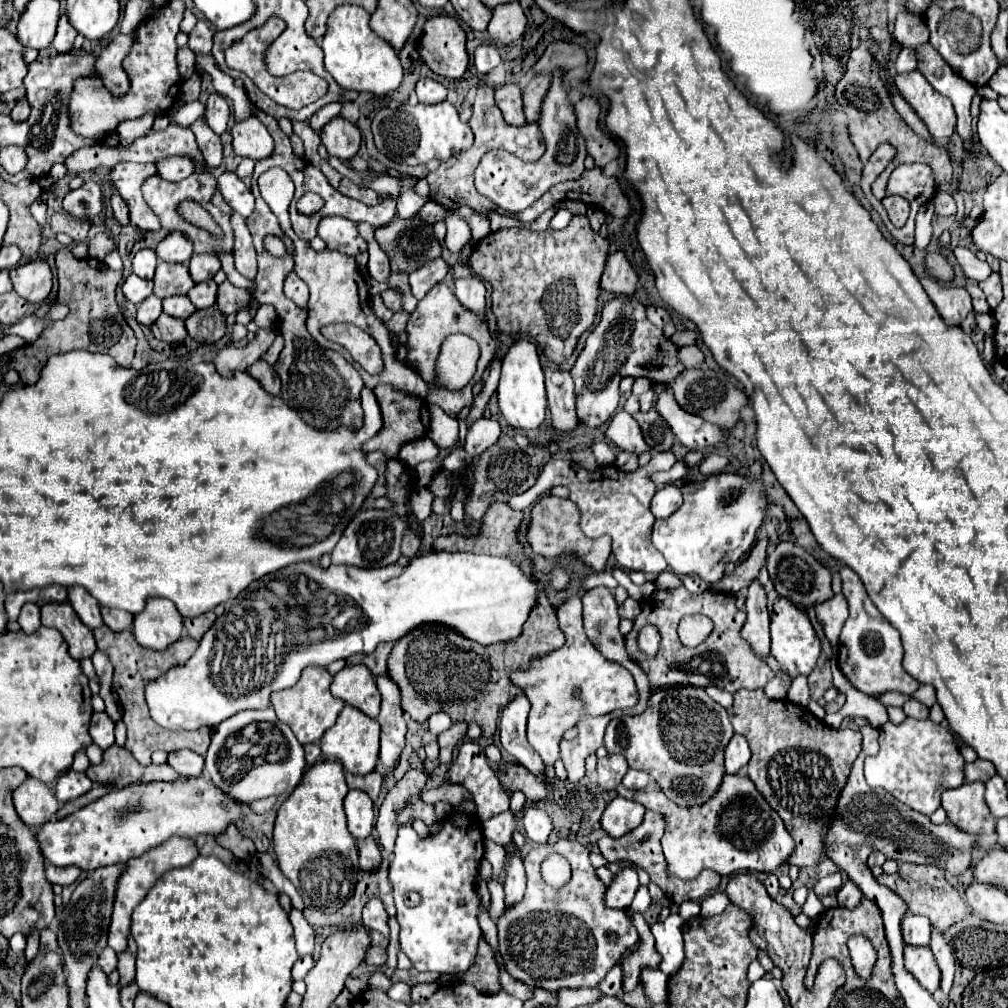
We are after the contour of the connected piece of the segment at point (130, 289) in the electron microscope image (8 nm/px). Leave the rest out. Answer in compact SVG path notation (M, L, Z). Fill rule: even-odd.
M132 273L132 275L126 279L122 291L124 291L124 295L126 295L128 301L132 301L132 303L140 303L140 301L144 301L146 297L152 295L152 281L140 279L138 275Z

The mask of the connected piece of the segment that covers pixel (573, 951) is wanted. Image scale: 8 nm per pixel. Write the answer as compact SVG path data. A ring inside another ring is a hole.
M560 839L554 845L536 845L524 857L528 879L524 901L506 905L496 927L498 953L504 969L528 987L548 991L558 991L562 987L596 987L606 971L618 963L624 951L638 943L638 933L624 911L604 907L602 893L606 887L594 875L588 853L590 849L578 841ZM550 853L560 853L572 867L570 881L560 889L548 887L540 875L540 861ZM608 935L616 935L616 939L612 941Z

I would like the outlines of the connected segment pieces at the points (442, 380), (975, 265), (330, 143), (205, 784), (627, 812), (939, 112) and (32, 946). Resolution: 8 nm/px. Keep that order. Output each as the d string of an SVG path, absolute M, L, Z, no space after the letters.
M450 335L444 339L436 359L436 383L440 389L456 391L468 385L476 373L478 345L468 335Z
M956 247L956 249L954 249L954 257L956 257L956 261L960 263L960 267L962 267L962 271L964 271L964 275L966 275L968 279L984 281L984 279L992 273L992 271L990 271L990 265L988 265L986 261L980 261L980 259L976 257L976 253L970 251L970 249Z
M336 117L322 129L322 145L326 147L328 155L338 157L340 161L348 161L356 155L360 147L360 131L354 123Z
M190 777L174 783L138 783L132 785L132 789L114 789L66 819L44 823L36 833L36 839L44 859L52 865L76 865L80 869L94 871L104 865L126 863L130 857L140 857L174 835L218 835L238 817L238 805L212 785L212 781L206 781L204 777Z
M614 797L600 819L602 829L612 835L612 837L620 837L626 835L628 831L632 831L634 827L638 827L642 823L646 809L642 805L636 805L636 801L632 799L624 799L624 797Z
M914 69L910 73L902 73L894 77L894 83L900 95L910 103L916 115L926 123L928 131L938 141L948 141L956 131L956 113L952 101L940 95L924 75Z
M36 929L32 930L26 936L27 944L25 949L26 962L31 961L39 951L39 936L40 932Z

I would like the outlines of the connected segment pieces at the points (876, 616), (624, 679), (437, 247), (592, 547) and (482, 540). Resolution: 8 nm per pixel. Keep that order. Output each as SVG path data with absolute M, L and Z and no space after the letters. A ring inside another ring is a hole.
M842 565L840 575L842 575L842 593L850 605L850 617L846 619L844 629L840 633L840 653L838 653L840 671L858 691L866 695L876 695L884 691L898 691L902 695L912 695L920 687L920 683L912 675L908 675L902 667L904 651L898 631L874 607L860 577L852 569L848 569L848 565Z
M568 597L557 608L559 626L566 635L566 645L548 653L546 657L532 663L530 671L516 671L512 673L512 681L520 685L526 697L532 703L528 715L528 743L536 749L542 757L546 767L554 767L558 759L558 743L562 733L576 725L582 713L592 713L594 717L610 713L614 709L626 709L636 705L638 693L632 675L614 661L608 661L598 649L588 641L584 627L582 627L582 603L580 597ZM572 689L580 689L580 697L572 697Z
M412 217L412 219L394 219L390 225L378 227L374 231L374 239L382 247L382 251L388 255L392 271L412 273L414 269L422 267L426 261L432 261L432 259L440 257L440 253L442 253L442 245L432 235L432 225L426 225L416 217Z
M544 495L536 501L528 529L528 541L536 555L542 555L552 561L560 559L562 555L572 555L596 573L604 571L606 561L610 557L610 537L598 537L598 539L584 537L584 533L578 529L578 509L574 507L574 503L570 499L560 499L554 495Z
M496 503L496 505L490 505L488 507L488 513L484 513L482 517L482 525L480 525L480 531L478 535L474 537L464 537L464 535L446 535L446 537L438 537L434 541L434 547L432 551L470 551L470 549L476 549L476 551L482 551L482 553L488 553L488 555L500 555L500 557L508 557L512 561L516 561L516 565L520 565L522 573L526 573L528 577L534 575L534 569L524 553L524 547L520 545L518 541L518 529L522 525L522 519L524 519L524 513L522 511L514 511L510 507L506 507L504 503Z

